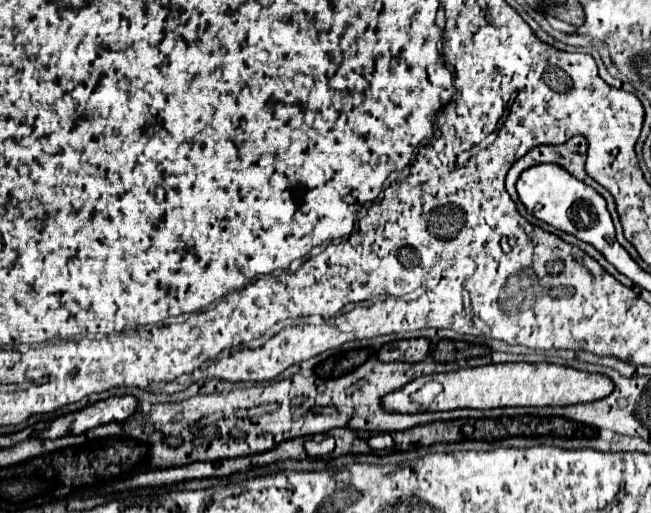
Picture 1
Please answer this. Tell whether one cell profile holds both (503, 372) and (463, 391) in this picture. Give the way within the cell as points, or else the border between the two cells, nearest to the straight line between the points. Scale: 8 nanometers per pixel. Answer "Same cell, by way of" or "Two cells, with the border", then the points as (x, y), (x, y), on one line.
Same cell, by way of (482, 379)

